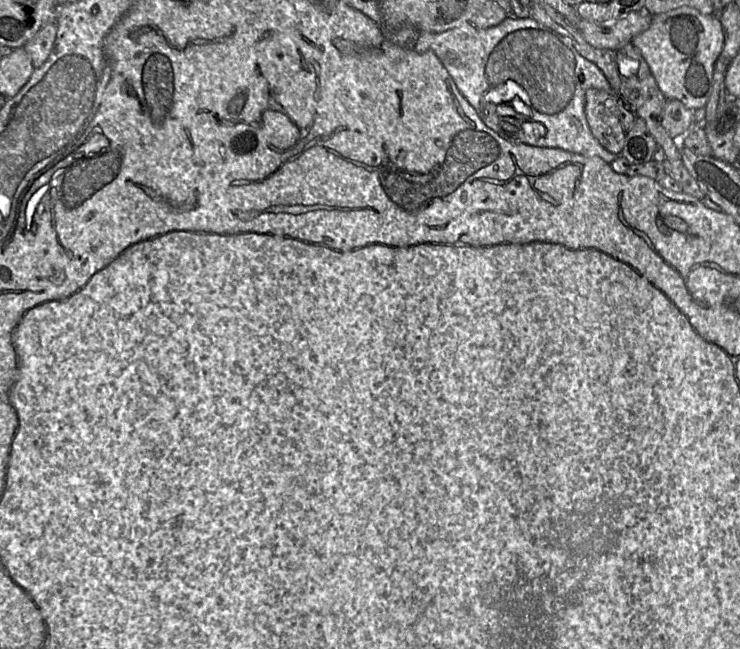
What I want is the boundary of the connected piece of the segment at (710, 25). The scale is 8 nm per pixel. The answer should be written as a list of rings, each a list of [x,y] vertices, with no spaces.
[[[687,6],[653,15],[649,27],[636,35],[631,43],[645,59],[666,100],[679,100],[690,110],[705,107],[714,86],[715,63],[724,45],[724,32],[718,16],[705,15]]]

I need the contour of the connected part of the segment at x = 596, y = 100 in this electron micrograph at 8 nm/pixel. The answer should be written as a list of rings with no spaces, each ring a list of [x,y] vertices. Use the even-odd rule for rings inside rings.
[[[589,89],[585,114],[591,133],[610,153],[620,155],[626,132],[619,121],[618,96],[614,92]]]

